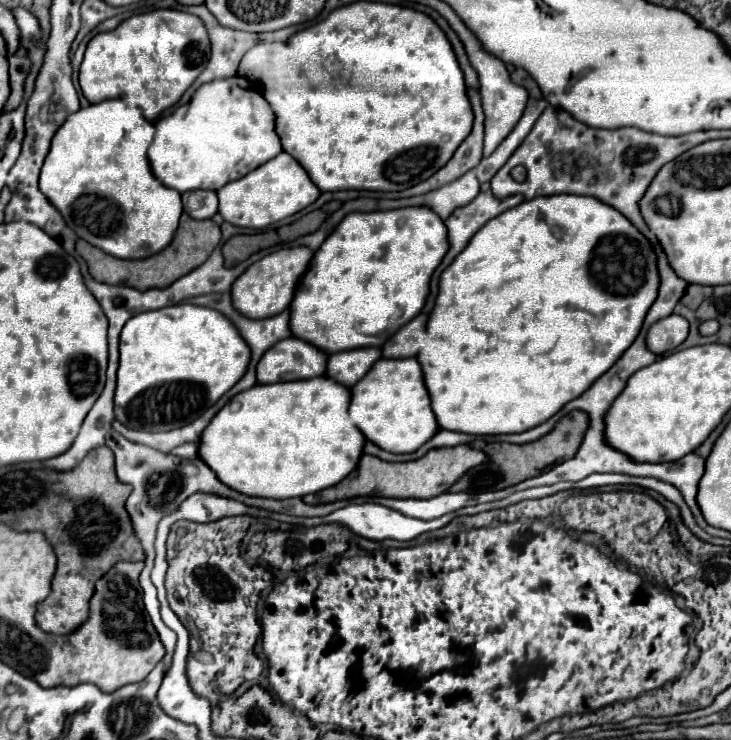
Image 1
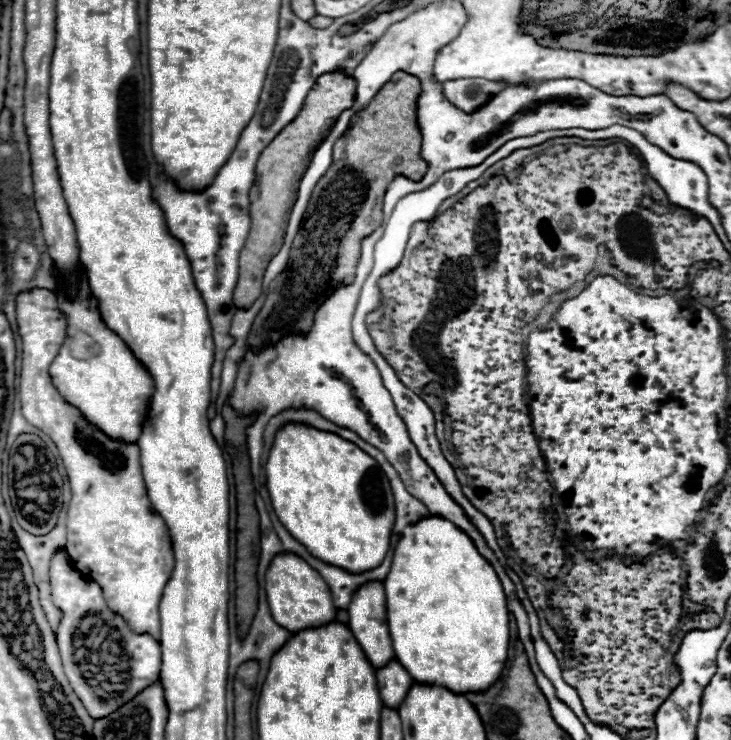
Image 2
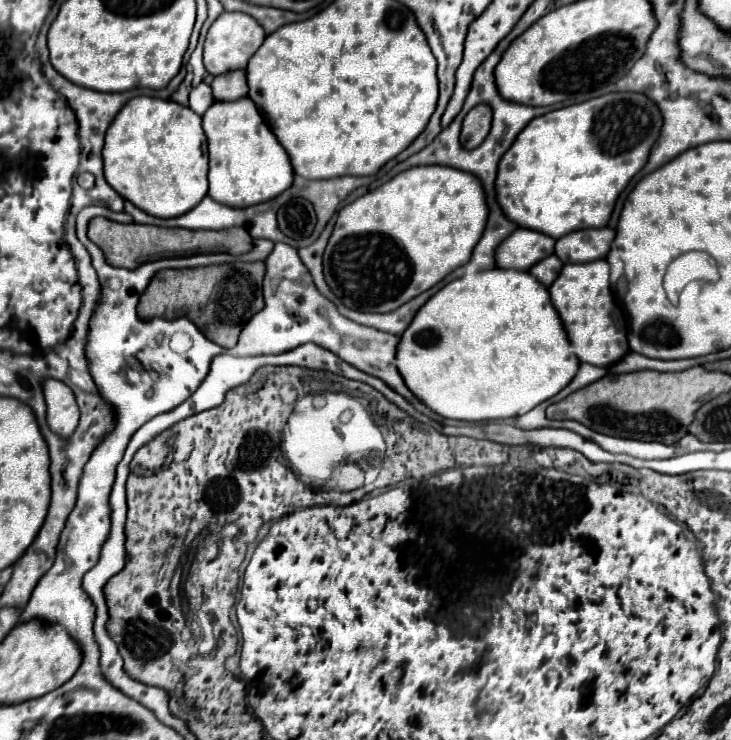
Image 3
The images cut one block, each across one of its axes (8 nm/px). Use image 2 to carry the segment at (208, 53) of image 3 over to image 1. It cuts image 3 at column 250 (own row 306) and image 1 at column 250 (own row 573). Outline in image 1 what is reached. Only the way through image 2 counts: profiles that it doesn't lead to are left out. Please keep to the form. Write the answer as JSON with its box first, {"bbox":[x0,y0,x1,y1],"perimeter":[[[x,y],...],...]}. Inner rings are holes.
{"bbox":[148,76,282,192],"perimeter":[[[232,76],[224,80],[214,80],[204,86],[200,86],[188,104],[176,108],[170,116],[162,118],[156,124],[156,136],[148,150],[148,160],[152,166],[154,176],[168,188],[176,188],[178,192],[188,190],[220,190],[228,182],[234,182],[236,178],[246,176],[248,172],[256,170],[270,158],[278,156],[282,152],[280,138],[276,134],[276,116],[272,108],[268,106],[266,98],[258,90],[256,82]]]}

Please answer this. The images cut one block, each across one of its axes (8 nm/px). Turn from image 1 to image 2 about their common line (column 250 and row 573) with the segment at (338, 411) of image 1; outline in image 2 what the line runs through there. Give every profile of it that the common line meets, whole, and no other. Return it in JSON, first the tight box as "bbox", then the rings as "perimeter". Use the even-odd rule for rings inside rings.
{"bbox":[384,516,508,692],"perimeter":[[[432,516],[406,526],[394,548],[392,566],[384,580],[386,616],[396,660],[420,684],[440,684],[452,692],[480,692],[502,674],[508,658],[508,606],[502,584],[488,560],[456,524]]]}

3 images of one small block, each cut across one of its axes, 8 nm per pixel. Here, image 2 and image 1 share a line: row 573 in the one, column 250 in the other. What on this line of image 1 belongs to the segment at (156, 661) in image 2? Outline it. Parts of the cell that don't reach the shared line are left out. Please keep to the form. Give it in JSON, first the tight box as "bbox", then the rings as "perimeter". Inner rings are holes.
{"bbox":[238,2,474,192],"perimeter":[[[356,2],[356,4],[348,4],[344,8],[336,8],[328,14],[326,20],[292,34],[286,42],[270,42],[270,44],[254,46],[242,58],[238,74],[262,84],[262,94],[276,114],[276,132],[282,140],[284,152],[292,154],[300,162],[300,166],[308,172],[312,182],[322,192],[328,192],[328,190],[330,192],[334,192],[334,190],[384,190],[384,192],[406,190],[406,188],[426,180],[428,176],[432,176],[438,168],[442,168],[452,158],[456,148],[468,136],[468,132],[472,128],[472,120],[474,120],[474,114],[472,114],[472,108],[470,108],[470,102],[466,96],[464,76],[456,62],[452,46],[446,40],[446,34],[424,12],[418,12],[414,8],[396,6],[396,4]]]}

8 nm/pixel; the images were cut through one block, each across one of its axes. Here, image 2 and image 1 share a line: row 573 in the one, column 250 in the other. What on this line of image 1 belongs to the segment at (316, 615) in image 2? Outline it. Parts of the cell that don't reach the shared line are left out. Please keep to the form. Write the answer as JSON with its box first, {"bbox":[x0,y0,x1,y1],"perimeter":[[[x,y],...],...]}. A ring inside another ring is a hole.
{"bbox":[232,246,314,318],"perimeter":[[[292,246],[292,248],[280,248],[262,260],[254,262],[244,276],[232,286],[232,300],[240,312],[252,318],[264,318],[264,316],[274,316],[276,312],[284,312],[284,308],[290,306],[294,298],[296,284],[300,276],[308,270],[308,264],[312,260],[314,252],[308,246]]]}

